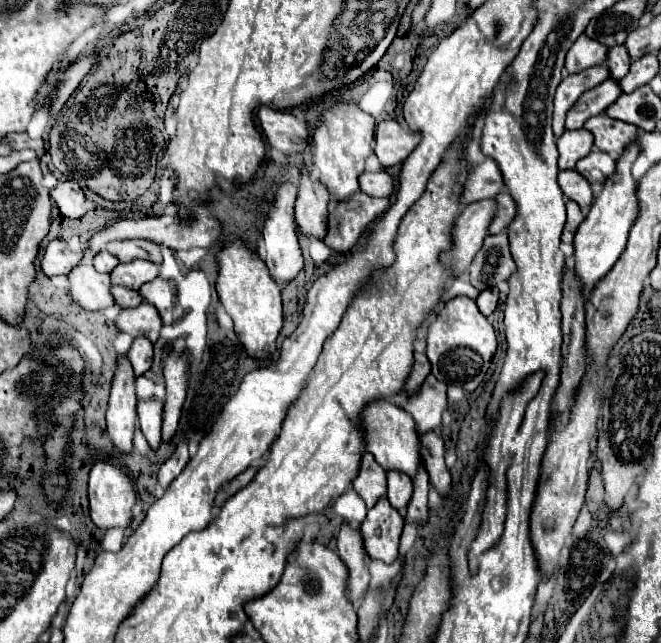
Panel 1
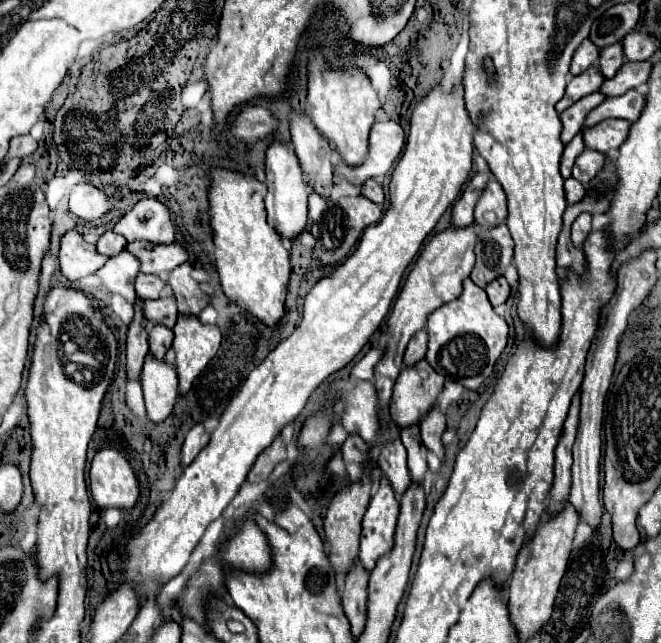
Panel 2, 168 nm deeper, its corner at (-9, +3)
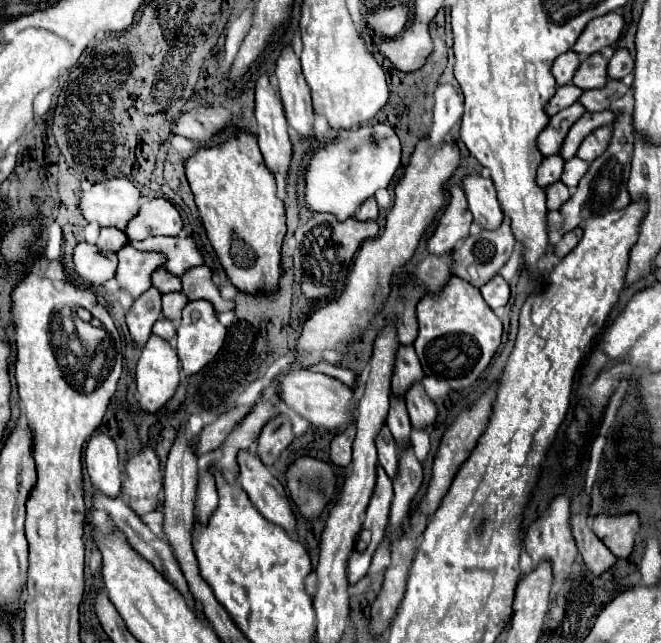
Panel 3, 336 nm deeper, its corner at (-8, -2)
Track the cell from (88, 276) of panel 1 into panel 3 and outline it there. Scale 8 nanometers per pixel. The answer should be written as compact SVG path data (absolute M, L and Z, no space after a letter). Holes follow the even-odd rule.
M123 246L117 252L119 266L115 272L115 280L119 286L131 294L131 298L139 298L145 290L151 288L149 276L159 268L161 256L153 252L137 252L133 246Z

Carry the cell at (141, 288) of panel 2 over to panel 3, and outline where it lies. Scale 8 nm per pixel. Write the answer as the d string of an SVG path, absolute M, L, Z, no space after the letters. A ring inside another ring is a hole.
M155 270L151 276L151 284L161 292L161 294L169 294L169 292L179 292L181 290L181 282L177 276L169 276L169 272L161 272Z

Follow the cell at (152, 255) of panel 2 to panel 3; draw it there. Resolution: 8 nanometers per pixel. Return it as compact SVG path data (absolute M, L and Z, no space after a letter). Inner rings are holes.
M155 236L147 238L143 242L129 242L135 250L141 252L157 252L165 256L165 264L161 264L161 270L167 270L173 276L181 276L181 272L201 266L203 258L191 238L167 238L167 236Z

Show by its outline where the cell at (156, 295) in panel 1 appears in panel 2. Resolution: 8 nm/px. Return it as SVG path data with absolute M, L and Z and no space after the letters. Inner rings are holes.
M184 263L178 269L174 269L170 273L168 285L172 289L172 293L178 299L178 309L180 313L192 313L198 315L200 311L204 311L210 303L210 297L200 289L200 285L190 277L192 273L192 265Z

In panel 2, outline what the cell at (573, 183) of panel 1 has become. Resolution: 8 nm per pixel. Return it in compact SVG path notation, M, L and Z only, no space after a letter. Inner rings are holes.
M566 179L564 181L564 191L566 191L566 201L568 203L578 203L584 197L584 187L576 179Z

